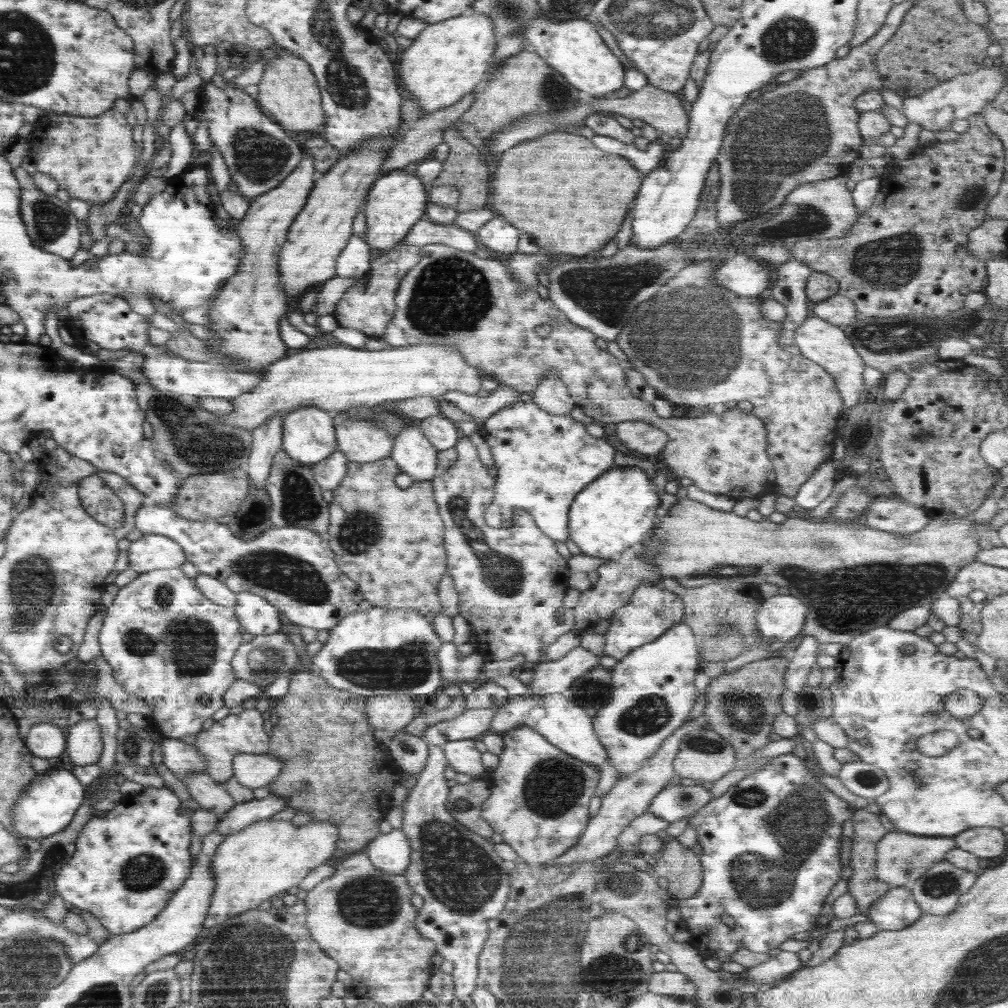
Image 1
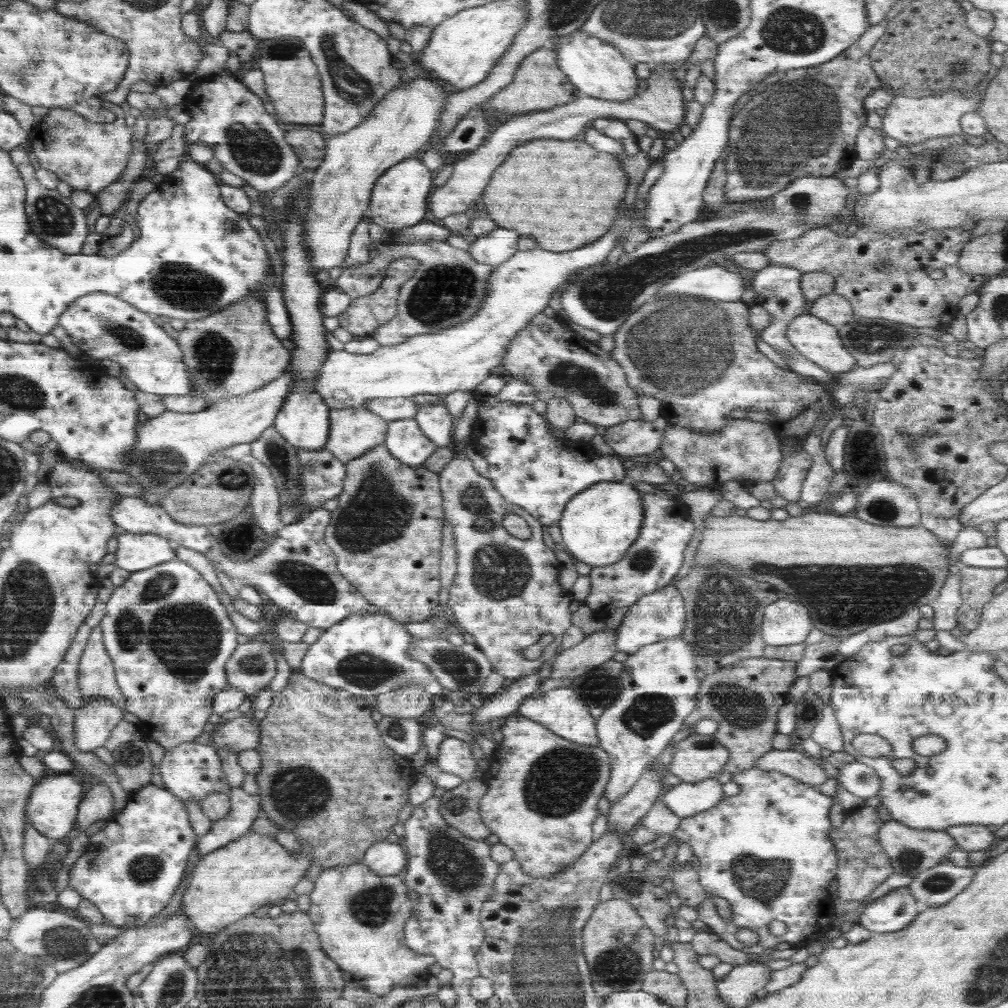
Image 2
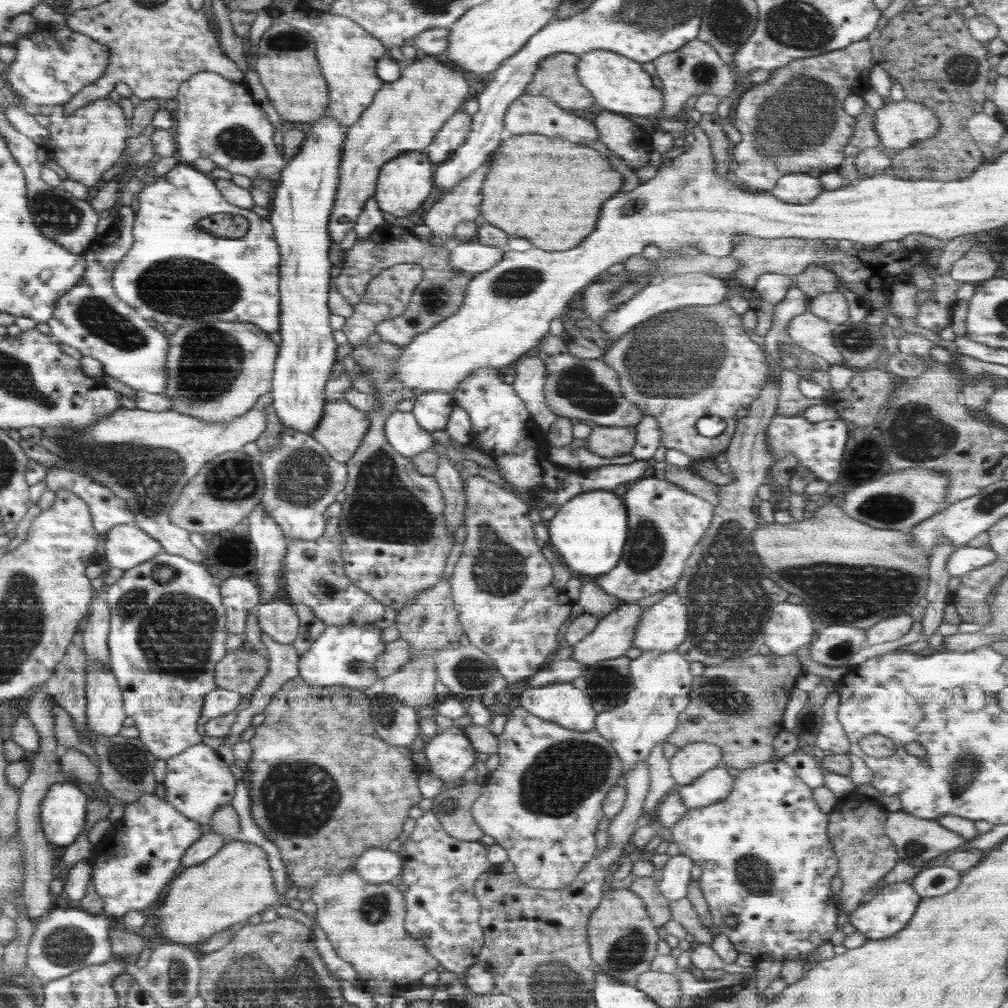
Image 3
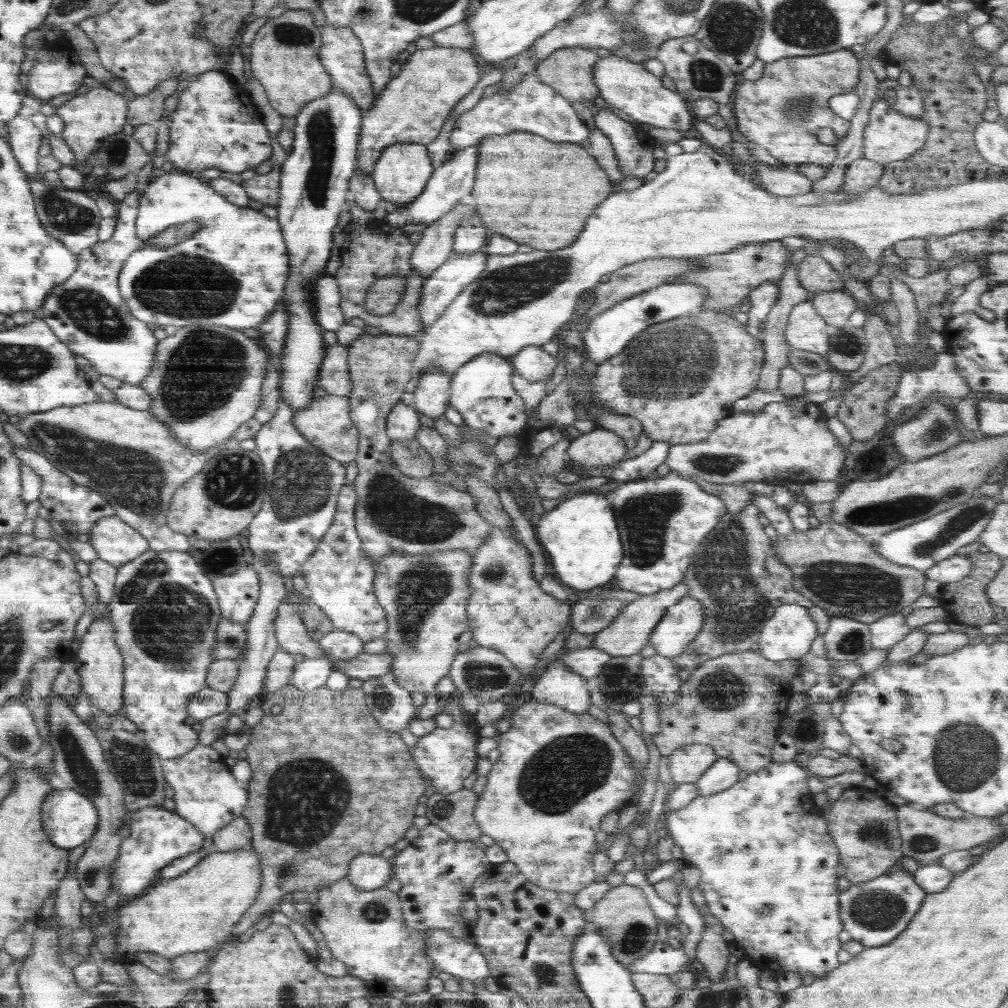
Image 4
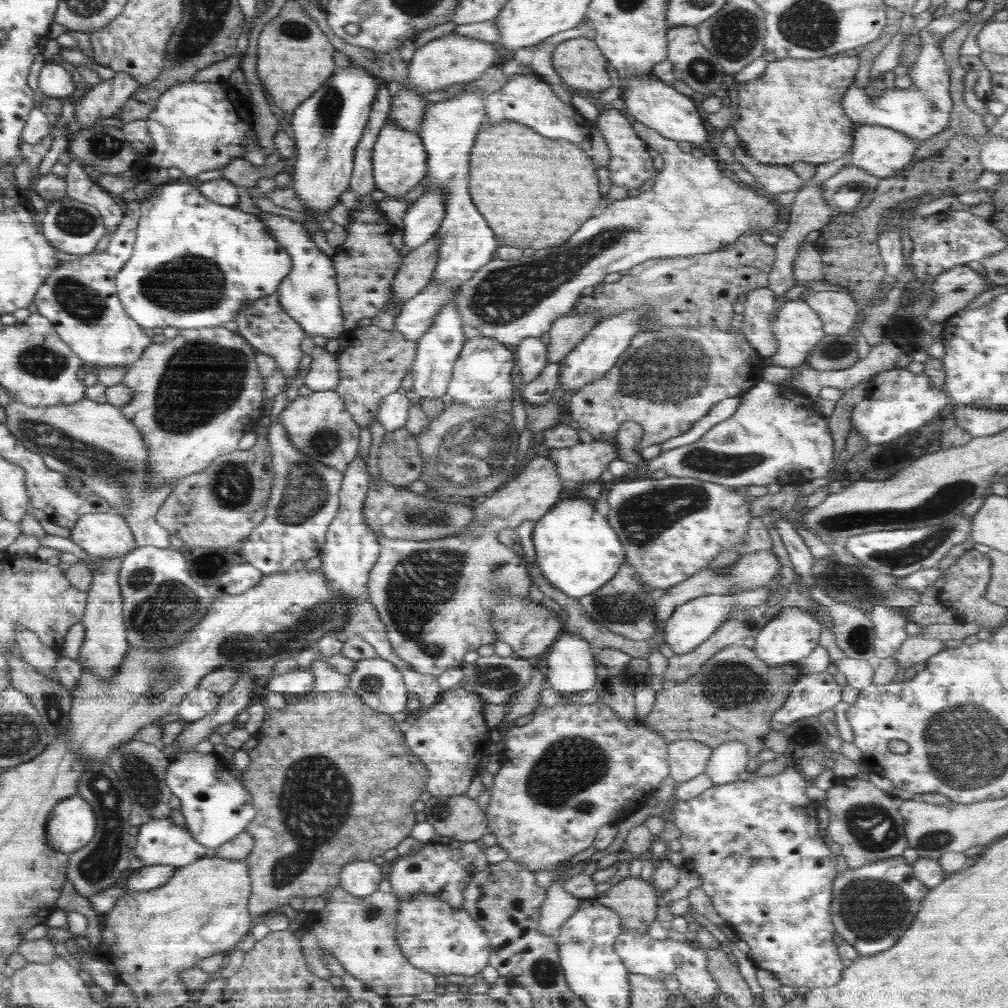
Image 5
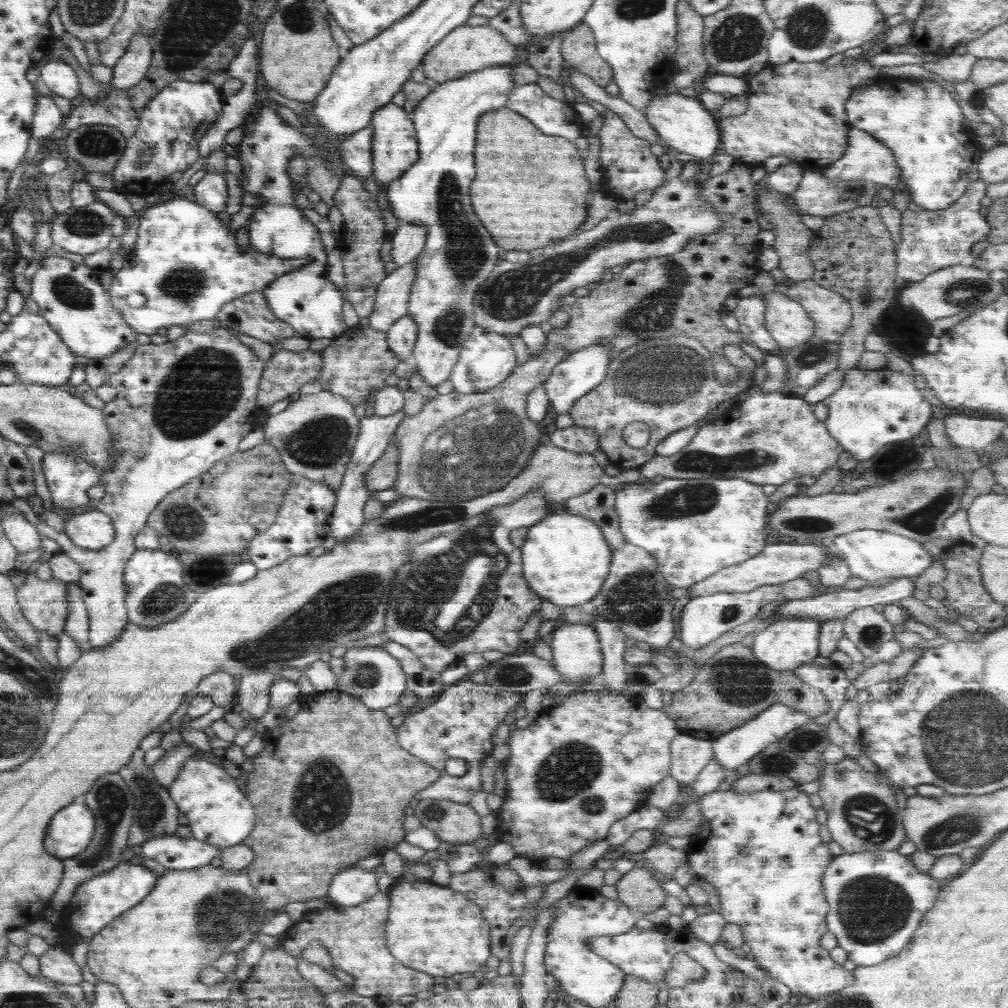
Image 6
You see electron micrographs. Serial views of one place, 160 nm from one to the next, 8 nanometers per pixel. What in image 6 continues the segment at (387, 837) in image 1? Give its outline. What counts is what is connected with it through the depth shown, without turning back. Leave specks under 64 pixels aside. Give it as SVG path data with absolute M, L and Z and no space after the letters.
M347 867L331 879L327 895L342 906L358 906L379 891L377 875L372 870Z

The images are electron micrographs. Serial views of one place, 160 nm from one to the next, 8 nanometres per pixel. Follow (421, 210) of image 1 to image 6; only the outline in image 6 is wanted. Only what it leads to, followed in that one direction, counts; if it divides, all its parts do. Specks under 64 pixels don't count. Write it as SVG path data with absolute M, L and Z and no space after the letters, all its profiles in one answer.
M390 102L376 110L369 125L372 125L372 129L374 129L372 140L373 177L378 183L386 186L400 178L420 158L413 121L410 114L404 112L403 108Z

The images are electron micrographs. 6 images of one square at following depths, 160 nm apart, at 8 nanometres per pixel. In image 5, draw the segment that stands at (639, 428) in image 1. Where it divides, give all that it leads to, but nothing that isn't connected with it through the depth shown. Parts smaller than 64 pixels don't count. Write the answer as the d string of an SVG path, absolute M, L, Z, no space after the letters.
M594 440L576 446L544 450L557 466L561 485L566 492L579 490L585 482L600 481L608 463L618 459L618 447L611 442Z

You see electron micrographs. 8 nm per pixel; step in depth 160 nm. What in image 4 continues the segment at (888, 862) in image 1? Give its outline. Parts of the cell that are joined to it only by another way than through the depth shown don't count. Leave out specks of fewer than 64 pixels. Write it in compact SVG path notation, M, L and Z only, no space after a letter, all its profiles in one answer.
M912 803L901 805L896 807L896 809L899 833L901 834L903 840L903 857L912 858L920 862L922 865L938 862L940 858L945 856L945 854L952 851L969 849L974 850L976 846L980 846L980 844L984 844L984 842L992 840L994 836L998 836L998 834L1000 834L1003 830L1003 826L999 825L995 821L997 820L997 817L978 816L967 812L964 815L964 818L951 819L940 816L931 809L920 810L918 806L914 806Z

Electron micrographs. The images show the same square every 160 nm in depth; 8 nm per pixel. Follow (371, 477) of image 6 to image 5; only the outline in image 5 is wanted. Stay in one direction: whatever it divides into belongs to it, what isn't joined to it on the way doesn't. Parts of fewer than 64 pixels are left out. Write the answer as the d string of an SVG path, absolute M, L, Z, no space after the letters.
M405 427L388 431L380 442L378 468L381 480L405 486L423 474L423 458L416 437Z

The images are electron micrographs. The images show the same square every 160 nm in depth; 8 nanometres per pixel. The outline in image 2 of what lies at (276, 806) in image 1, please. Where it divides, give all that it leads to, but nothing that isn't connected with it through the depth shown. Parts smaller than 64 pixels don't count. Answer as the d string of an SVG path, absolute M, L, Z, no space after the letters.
M234 787L229 790L228 795L230 812L224 818L214 820L210 830L200 837L199 844L196 845L197 859L247 834L257 815L263 813L258 794L250 795L242 787Z

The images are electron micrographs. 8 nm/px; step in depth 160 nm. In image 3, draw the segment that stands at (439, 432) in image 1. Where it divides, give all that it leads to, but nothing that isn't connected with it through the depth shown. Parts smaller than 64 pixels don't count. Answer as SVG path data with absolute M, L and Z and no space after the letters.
M429 390L424 391L412 400L414 402L411 410L412 414L424 430L431 433L437 430L445 430L454 407L452 393L441 390Z

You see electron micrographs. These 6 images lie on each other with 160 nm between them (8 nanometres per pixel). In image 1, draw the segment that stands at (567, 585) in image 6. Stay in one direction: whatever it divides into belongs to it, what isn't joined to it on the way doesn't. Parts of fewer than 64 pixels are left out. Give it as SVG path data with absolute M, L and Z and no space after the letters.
M638 466L614 467L587 484L575 497L569 510L569 539L580 548L582 554L596 558L612 559L636 543L642 543L652 532L662 504L658 489L649 475Z

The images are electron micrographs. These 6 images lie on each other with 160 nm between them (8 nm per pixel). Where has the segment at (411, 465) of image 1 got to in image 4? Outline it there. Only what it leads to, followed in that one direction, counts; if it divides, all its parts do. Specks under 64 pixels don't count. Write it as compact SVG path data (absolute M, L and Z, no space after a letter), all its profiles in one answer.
M398 401L388 413L385 420L385 431L391 440L415 439L415 434L420 428L418 411L412 405Z

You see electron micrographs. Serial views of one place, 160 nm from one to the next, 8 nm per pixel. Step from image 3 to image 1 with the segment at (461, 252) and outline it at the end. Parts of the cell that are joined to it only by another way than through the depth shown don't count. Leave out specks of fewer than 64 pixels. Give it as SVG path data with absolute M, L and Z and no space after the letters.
M495 216L492 220L489 220L475 232L475 235L480 246L494 250L496 256L505 259L518 252L516 244L518 244L520 230L514 228L512 224L502 222L500 216Z

